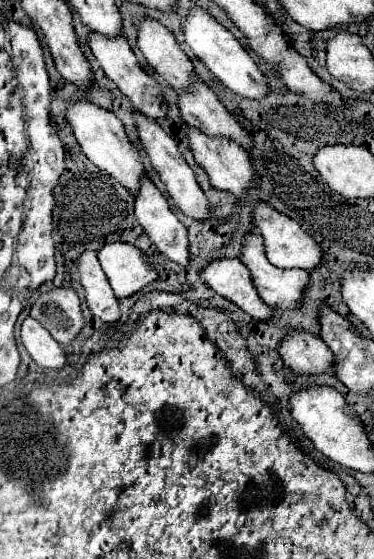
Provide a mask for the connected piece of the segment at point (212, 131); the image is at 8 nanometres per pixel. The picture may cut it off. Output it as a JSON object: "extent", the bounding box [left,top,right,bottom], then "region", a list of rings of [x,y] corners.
{"extent":[177,83,251,151],"region":[[[193,83],[193,93],[177,91],[179,93],[179,109],[185,123],[199,127],[205,135],[211,137],[225,137],[235,141],[245,151],[251,151],[251,135],[243,131],[243,125],[233,119],[233,115],[223,107],[217,95],[205,83]]]}

